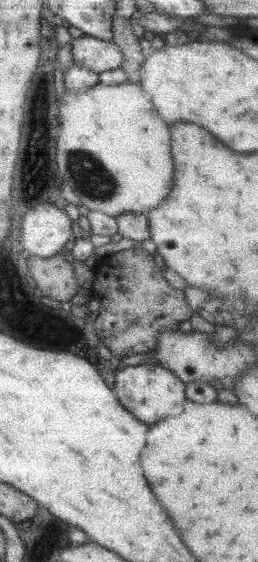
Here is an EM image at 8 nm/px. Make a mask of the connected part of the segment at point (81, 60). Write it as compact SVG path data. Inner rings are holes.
M84 36L71 39L70 45L73 62L95 74L112 71L122 64L122 53L112 41Z

